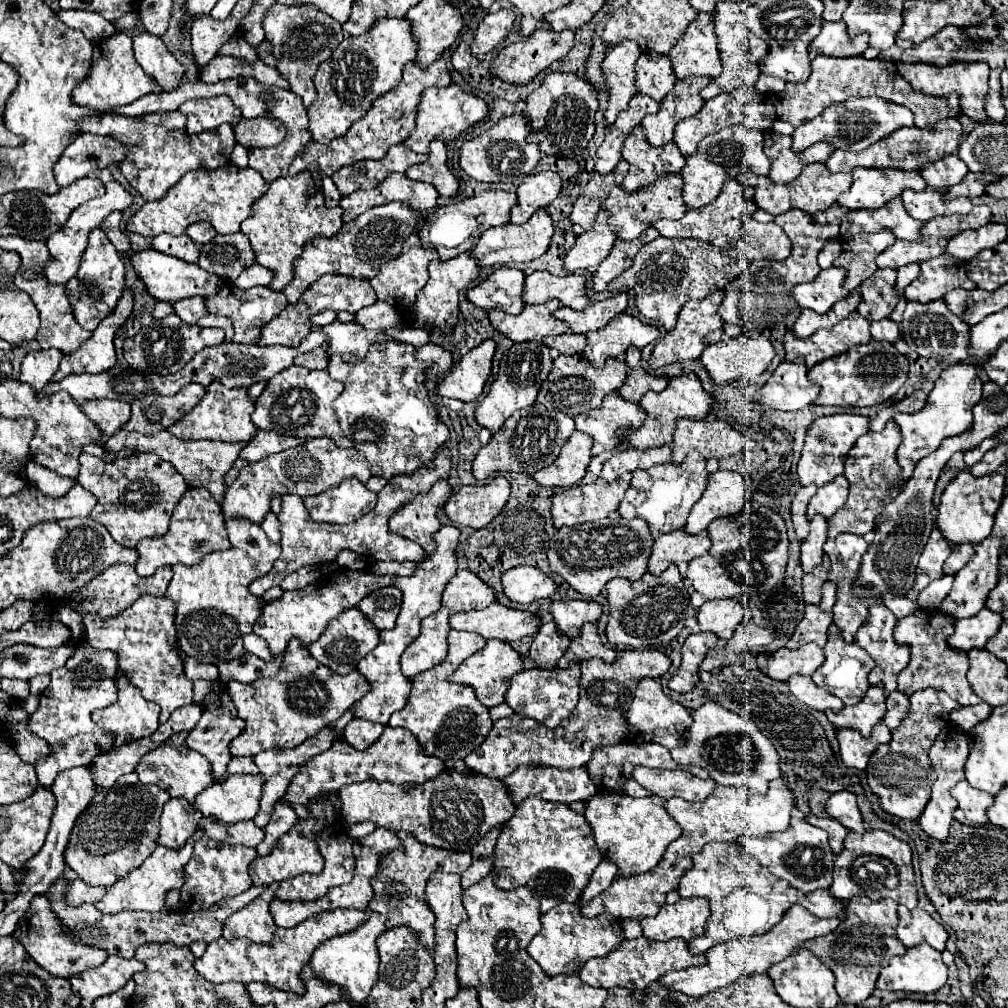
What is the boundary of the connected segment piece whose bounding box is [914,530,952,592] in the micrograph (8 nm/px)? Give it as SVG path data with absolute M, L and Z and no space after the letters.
M932 530L928 544L920 554L920 564L916 570L916 584L914 584L916 592L924 590L932 580L938 580L944 576L942 564L950 556L950 550L952 550L950 544L938 534L938 530Z

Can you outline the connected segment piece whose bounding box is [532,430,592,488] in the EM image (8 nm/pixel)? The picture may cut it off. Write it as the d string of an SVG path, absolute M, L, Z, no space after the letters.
M574 430L572 436L562 446L558 458L544 470L538 470L532 478L540 486L548 486L548 488L576 486L584 478L586 468L590 464L590 456L592 456L590 446L592 446L592 438L588 434Z

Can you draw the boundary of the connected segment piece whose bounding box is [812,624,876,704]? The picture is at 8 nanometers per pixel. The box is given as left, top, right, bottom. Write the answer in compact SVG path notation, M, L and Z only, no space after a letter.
M832 624L828 630L828 642L824 646L824 658L826 658L824 664L812 674L814 684L824 688L826 692L838 696L844 704L858 704L862 700L862 696L866 694L866 690L870 688L868 674L876 666L874 660L870 658L870 654L866 654L866 650L862 650L858 644L846 644L842 640L842 636L838 634L838 628Z

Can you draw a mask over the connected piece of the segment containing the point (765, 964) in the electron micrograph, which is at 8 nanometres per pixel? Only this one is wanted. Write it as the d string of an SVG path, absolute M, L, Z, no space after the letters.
M792 906L782 922L778 922L778 926L774 926L774 930L762 934L762 936L750 936L750 938L736 938L724 944L716 944L706 952L706 964L698 966L698 968L686 968L680 972L668 972L664 974L658 982L664 988L688 994L692 998L702 998L708 992L728 986L732 982L736 982L736 978L740 978L742 974L754 974L754 972L766 972L772 964L782 962L786 956L790 956L794 950L798 950L804 942L818 938L818 936L826 936L830 934L838 922L842 922L844 912L836 918L828 918L828 920L820 920L814 918L806 908L802 906Z

